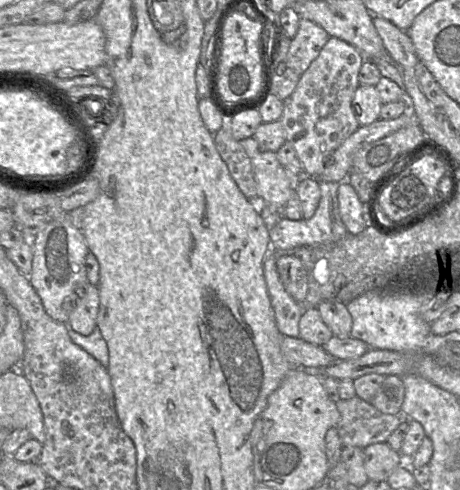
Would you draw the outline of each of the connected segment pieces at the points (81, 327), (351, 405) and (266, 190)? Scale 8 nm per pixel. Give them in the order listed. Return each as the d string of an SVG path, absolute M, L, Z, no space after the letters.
M86 283L86 293L78 298L67 325L75 332L89 336L97 326L100 295L97 286Z
M357 395L336 401L340 420L336 425L343 446L365 448L387 442L390 434L405 420L404 416L385 414Z
M254 137L240 141L251 160L258 200L270 206L284 206L294 192L294 179L271 151L262 151Z

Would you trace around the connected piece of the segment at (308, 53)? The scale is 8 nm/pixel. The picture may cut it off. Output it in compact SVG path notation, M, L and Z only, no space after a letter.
M300 18L297 34L291 39L284 65L301 75L319 55L330 35L316 23Z

